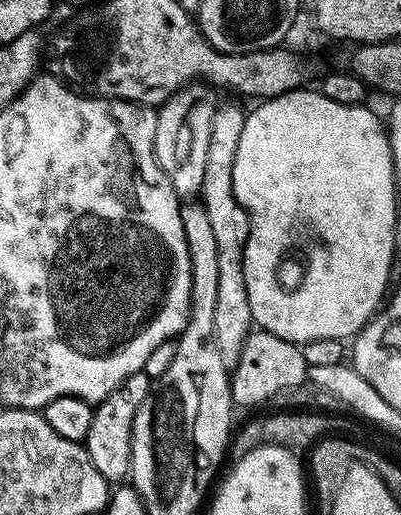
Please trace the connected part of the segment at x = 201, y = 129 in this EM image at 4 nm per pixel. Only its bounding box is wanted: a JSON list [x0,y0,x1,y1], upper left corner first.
[155,80,219,200]

